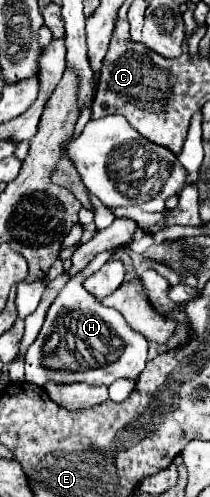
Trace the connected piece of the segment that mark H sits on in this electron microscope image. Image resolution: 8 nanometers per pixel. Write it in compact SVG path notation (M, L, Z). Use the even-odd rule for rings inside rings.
M103 252L89 262L79 276L73 276L69 284L59 292L59 296L49 306L45 324L37 340L29 346L25 354L25 380L43 386L47 380L59 384L85 382L85 384L105 384L109 386L117 378L137 378L143 372L147 360L149 342L143 334L129 328L125 318L113 310L105 308L95 296L83 288L83 278L97 272L111 252Z

